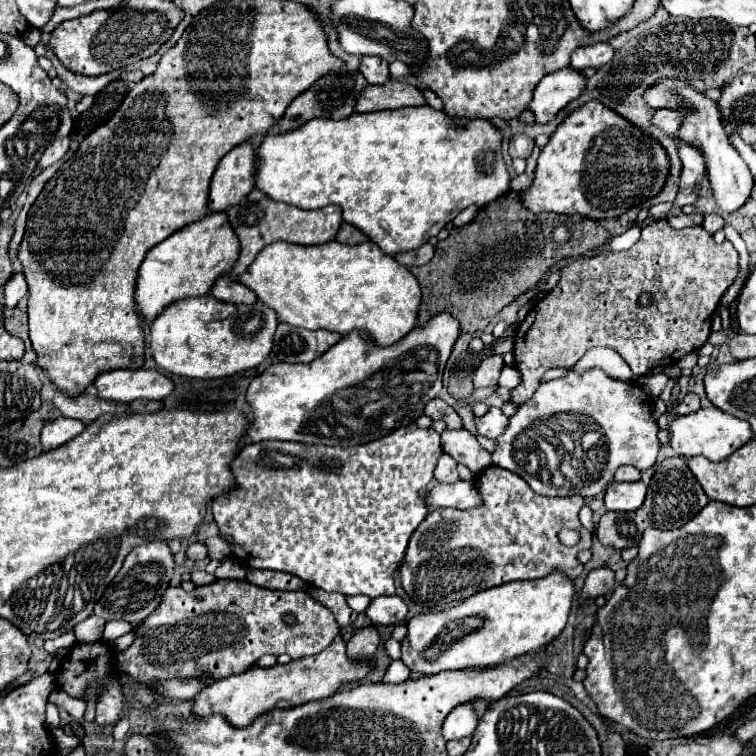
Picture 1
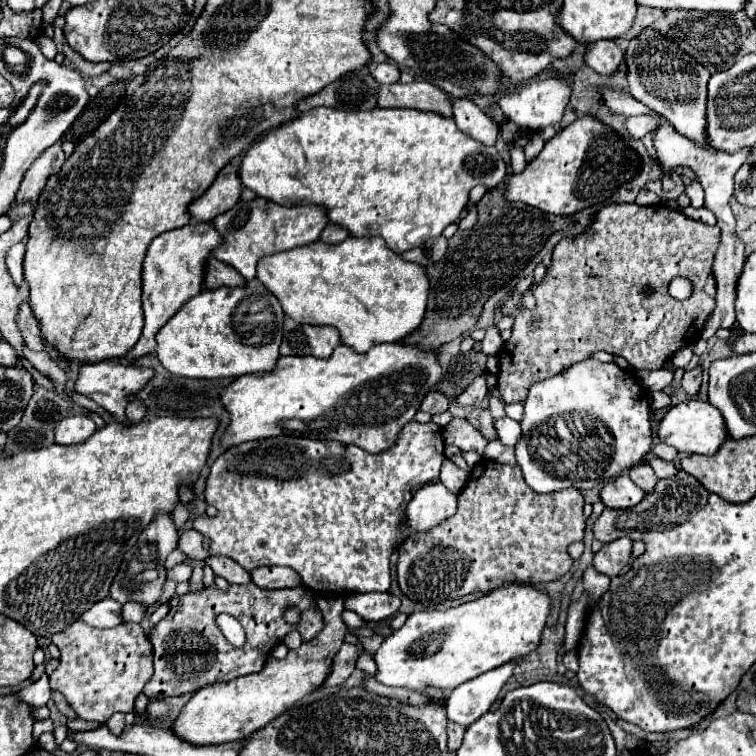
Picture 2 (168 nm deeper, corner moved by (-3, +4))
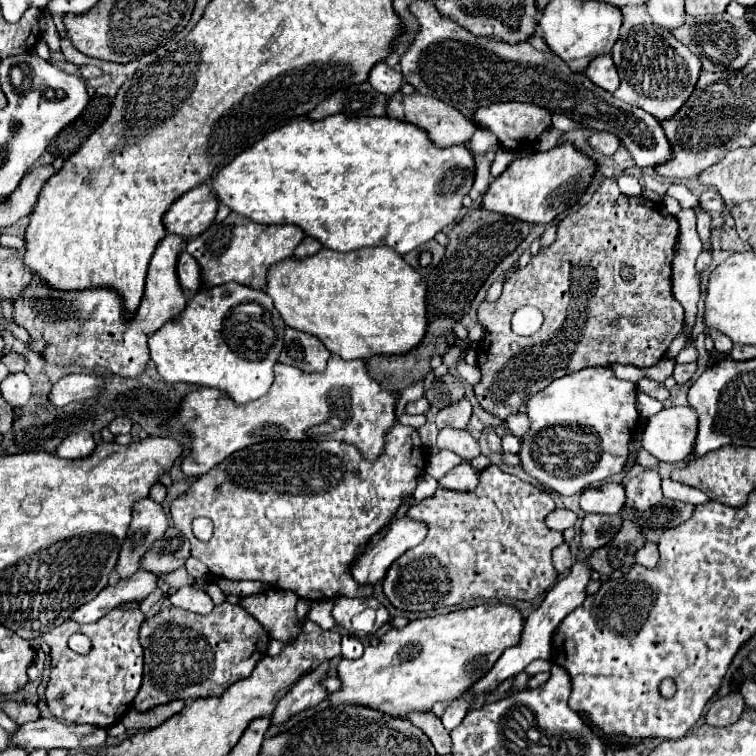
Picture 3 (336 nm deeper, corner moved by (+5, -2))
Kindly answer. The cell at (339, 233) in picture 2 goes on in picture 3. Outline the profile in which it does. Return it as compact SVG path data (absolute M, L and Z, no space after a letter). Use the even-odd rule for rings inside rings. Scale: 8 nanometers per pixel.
M305 236L303 240L301 240L301 244L295 248L295 252L293 252L293 258L307 258L307 256L313 256L313 254L317 254L321 250L321 244L315 240L315 238L311 238L311 236Z

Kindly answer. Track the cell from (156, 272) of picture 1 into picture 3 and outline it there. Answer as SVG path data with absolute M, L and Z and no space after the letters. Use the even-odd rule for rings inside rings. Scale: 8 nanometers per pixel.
M167 234L161 240L149 262L145 294L131 320L125 319L123 300L112 289L89 288L83 292L55 292L55 288L47 288L47 284L43 284L35 274L27 284L27 292L23 292L23 300L15 300L15 304L11 304L13 318L29 332L31 342L47 342L41 356L49 364L63 368L83 366L89 370L103 366L121 378L141 376L149 362L149 336L153 336L167 320L173 320L179 312L183 312L187 304L183 288L179 286L175 276L177 256L183 246L185 240L175 234Z

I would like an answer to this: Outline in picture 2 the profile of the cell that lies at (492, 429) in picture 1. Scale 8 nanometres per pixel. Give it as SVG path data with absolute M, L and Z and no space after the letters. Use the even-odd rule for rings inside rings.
M507 416L495 420L495 430L497 430L499 440L501 440L503 444L507 444L507 446L515 446L517 440L519 440L519 436L521 436L521 426L519 426L519 422L515 422L515 420L507 418Z

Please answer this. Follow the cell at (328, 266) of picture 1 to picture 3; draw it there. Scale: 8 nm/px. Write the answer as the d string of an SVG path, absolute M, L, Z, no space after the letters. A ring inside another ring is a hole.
M387 246L359 248L347 254L321 248L315 256L305 260L287 258L269 270L265 292L273 298L275 308L287 326L311 332L331 354L337 354L343 360L367 360L377 354L407 354L407 350L413 350L427 332L427 284L393 252L393 248Z

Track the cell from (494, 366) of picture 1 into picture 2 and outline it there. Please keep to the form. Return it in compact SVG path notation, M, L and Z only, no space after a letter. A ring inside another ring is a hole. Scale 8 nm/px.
M487 374L477 376L461 396L457 396L457 402L461 406L471 406L471 404L481 404L481 400L487 396Z

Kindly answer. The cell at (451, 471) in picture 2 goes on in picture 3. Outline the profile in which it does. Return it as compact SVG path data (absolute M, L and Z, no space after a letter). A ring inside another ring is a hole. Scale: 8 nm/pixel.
M469 462L457 464L451 472L447 472L439 480L443 488L457 490L457 492L471 492L477 488L477 482L479 482L479 470L475 470Z

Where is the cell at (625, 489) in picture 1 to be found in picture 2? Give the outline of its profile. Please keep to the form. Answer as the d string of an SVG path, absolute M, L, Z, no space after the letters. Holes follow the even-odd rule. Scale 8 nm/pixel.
M627 474L609 480L601 490L601 500L607 508L631 508L639 504L643 496L645 492L639 490L639 486L635 486Z

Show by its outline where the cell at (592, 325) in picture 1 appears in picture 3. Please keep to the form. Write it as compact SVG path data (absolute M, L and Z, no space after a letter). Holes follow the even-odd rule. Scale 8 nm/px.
M603 178L593 198L559 222L555 242L549 248L541 248L525 268L515 270L505 280L499 300L483 300L479 304L477 322L485 328L485 336L477 346L481 380L473 386L473 392L489 414L501 420L513 414L525 414L529 396L551 384L551 380L587 366L655 366L665 356L675 336L681 334L683 306L675 300L671 290L671 260L679 224L661 202L653 202L645 196L623 196L615 184L615 178ZM527 304L537 306L545 320L535 334L517 338L509 328L509 320L517 308Z

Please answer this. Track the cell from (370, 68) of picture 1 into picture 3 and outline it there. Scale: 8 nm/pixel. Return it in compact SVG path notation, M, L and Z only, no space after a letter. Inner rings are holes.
M379 62L377 66L373 66L373 70L369 74L369 84L375 90L383 92L385 96L393 96L403 86L403 74L395 68L387 66L385 62Z

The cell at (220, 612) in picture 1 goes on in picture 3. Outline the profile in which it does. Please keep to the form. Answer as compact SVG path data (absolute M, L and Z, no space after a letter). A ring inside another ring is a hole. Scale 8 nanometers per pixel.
M221 604L207 616L199 616L195 612L165 608L157 616L147 618L141 626L141 646L145 650L145 676L139 694L133 700L133 708L137 712L147 712L155 706L169 704L173 700L189 700L203 696L221 696L233 682L247 678L255 664L265 656L269 644L269 634L263 626L239 604Z

